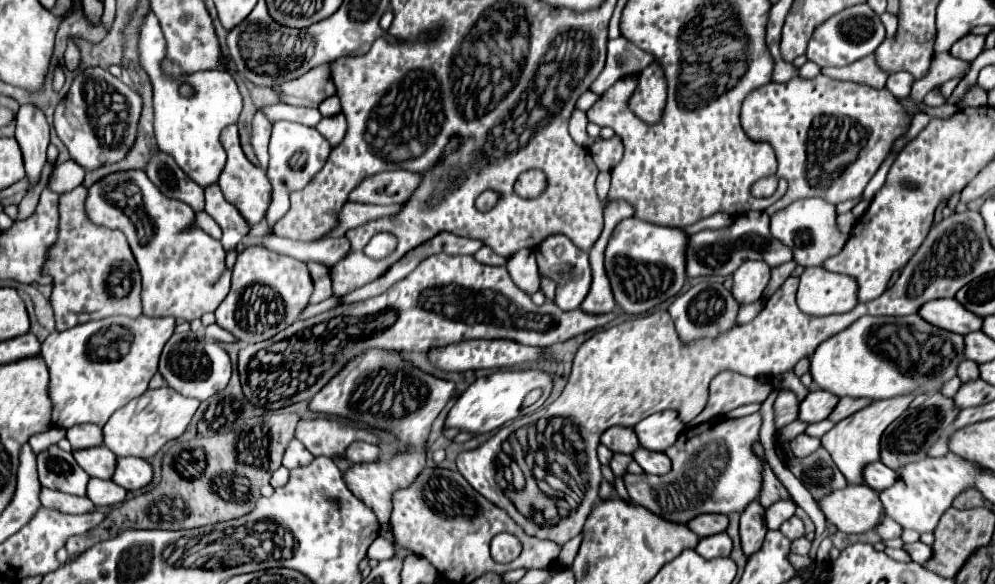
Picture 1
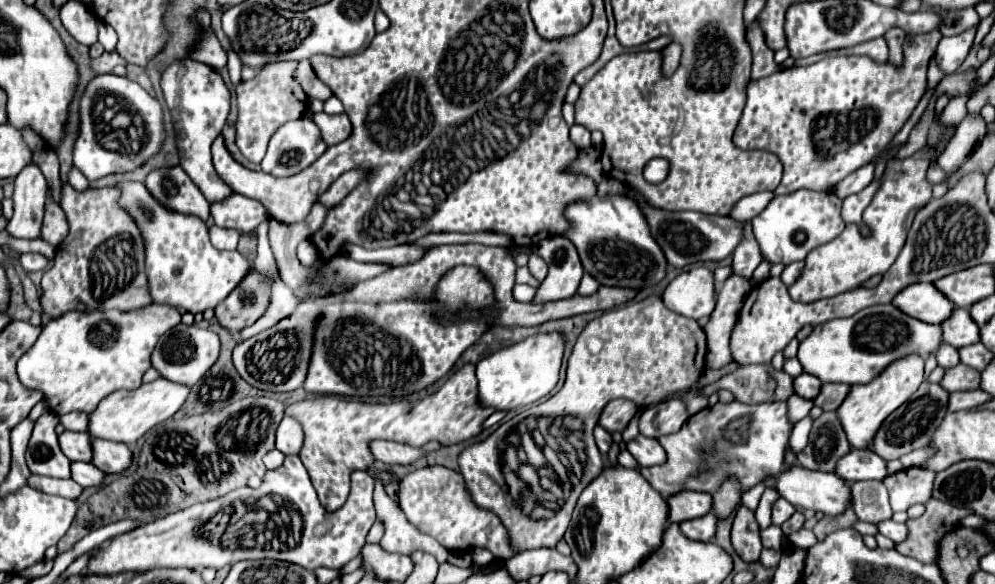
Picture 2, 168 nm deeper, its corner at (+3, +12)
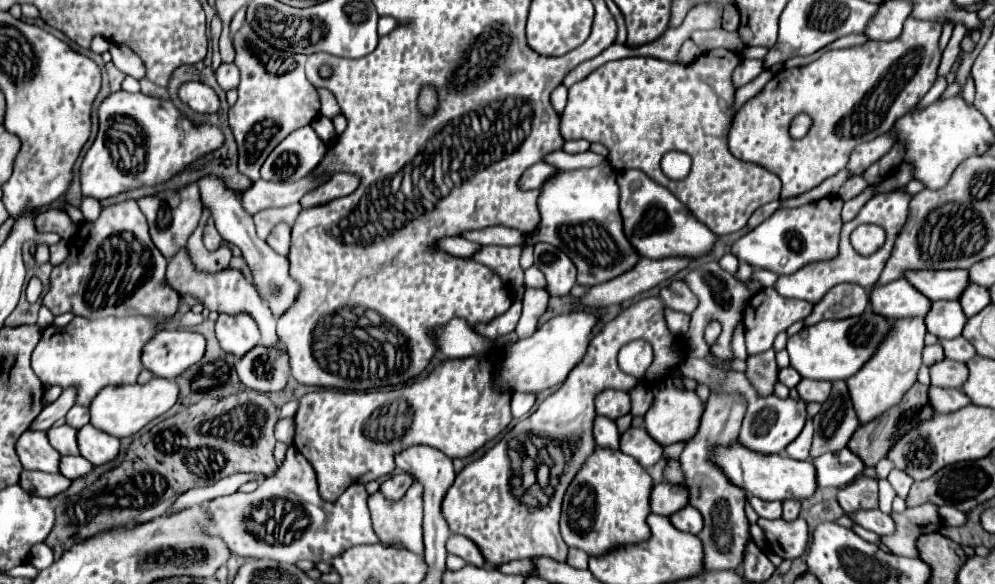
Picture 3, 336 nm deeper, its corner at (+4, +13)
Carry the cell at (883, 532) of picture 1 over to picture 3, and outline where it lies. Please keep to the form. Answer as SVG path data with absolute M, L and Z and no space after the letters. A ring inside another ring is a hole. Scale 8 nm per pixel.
M858 476L854 482L838 490L838 502L846 514L858 510L874 510L878 508L878 482Z

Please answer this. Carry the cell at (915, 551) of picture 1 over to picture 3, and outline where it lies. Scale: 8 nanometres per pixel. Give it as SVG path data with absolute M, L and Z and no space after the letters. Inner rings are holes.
M866 510L866 512L854 512L850 514L850 518L860 524L862 528L866 530L872 530L876 532L878 536L886 536L886 534L892 534L894 532L894 520L880 512L880 510Z

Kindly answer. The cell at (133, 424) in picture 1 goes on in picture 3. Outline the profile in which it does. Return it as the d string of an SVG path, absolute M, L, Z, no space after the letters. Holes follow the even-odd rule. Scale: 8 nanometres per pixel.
M152 378L146 384L124 384L124 386L108 386L98 392L98 396L90 404L90 424L98 430L126 438L142 430L148 422L162 416L170 410L178 400L178 384L168 378Z

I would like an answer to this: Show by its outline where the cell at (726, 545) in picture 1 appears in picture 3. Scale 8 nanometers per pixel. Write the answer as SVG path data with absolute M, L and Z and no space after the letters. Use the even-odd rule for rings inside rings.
M686 506L682 508L680 512L676 512L670 522L682 530L682 532L688 532L688 534L700 534L704 522L702 522L702 514L694 508L694 506Z

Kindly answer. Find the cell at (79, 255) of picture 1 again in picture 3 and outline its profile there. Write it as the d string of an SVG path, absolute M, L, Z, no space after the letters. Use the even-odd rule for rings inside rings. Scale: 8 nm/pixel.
M122 200L102 208L98 220L84 220L68 240L68 258L52 268L50 290L42 298L52 314L72 312L84 318L106 316L174 316L180 296L166 284L166 258L150 240L146 218L138 202Z

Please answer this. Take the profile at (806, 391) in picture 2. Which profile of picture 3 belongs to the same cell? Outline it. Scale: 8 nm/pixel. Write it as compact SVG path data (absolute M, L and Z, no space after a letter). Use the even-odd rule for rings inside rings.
M784 368L784 370L778 372L778 380L780 380L784 386L788 386L788 388L796 388L798 382L802 380L802 376L800 376L794 368Z

